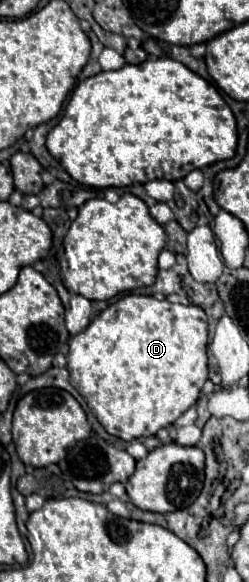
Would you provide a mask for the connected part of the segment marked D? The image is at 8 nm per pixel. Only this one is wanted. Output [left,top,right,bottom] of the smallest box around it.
[68,294,208,440]

